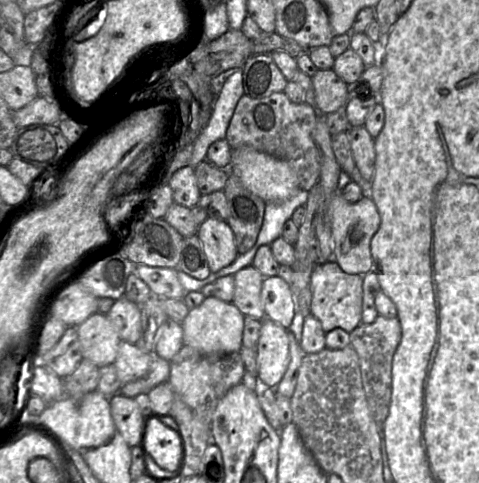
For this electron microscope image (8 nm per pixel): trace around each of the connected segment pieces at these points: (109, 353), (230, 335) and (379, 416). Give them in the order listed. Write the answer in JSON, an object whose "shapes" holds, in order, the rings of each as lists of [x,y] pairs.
{"shapes":[[[[95,313],[76,329],[83,359],[99,368],[115,362],[122,340],[107,315]]],[[[214,296],[206,297],[198,306],[189,311],[184,321],[184,345],[191,346],[207,356],[225,356],[239,352],[242,345],[244,315],[231,302],[224,302]]],[[[380,315],[377,316],[373,323],[361,323],[350,333],[350,346],[355,349],[359,357],[362,383],[370,414],[382,433],[392,404],[392,364],[401,336],[402,331],[399,319],[397,317],[385,318]]]]}

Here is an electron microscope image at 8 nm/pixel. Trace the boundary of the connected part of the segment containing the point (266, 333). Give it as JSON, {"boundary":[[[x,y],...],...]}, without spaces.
{"boundary":[[[269,318],[262,320],[257,344],[257,377],[276,388],[290,363],[288,330]]]}

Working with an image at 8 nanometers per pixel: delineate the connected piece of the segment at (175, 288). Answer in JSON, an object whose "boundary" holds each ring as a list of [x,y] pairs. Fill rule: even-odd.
{"boundary":[[[136,264],[135,272],[158,298],[183,299],[186,292],[177,277],[176,268]]]}

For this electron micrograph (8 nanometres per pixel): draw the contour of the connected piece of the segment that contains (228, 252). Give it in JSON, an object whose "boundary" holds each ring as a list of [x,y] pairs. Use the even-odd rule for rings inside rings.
{"boundary":[[[208,217],[197,229],[211,272],[230,265],[238,256],[234,233],[227,221]]]}

